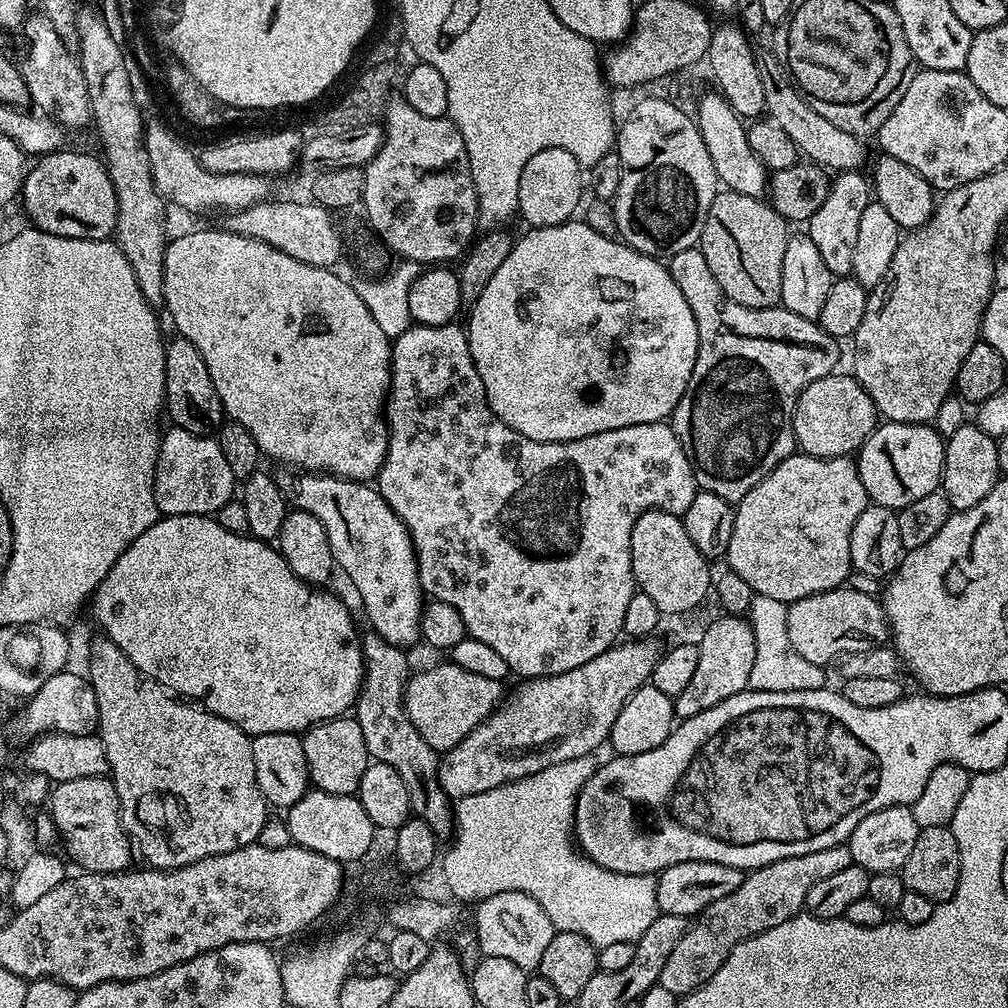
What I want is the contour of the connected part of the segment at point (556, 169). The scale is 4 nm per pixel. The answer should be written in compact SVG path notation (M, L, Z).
M547 148L538 150L526 166L522 166L522 178L518 182L518 216L528 223L529 229L553 228L567 224L581 207L580 195L586 192L586 176L578 158L570 150Z

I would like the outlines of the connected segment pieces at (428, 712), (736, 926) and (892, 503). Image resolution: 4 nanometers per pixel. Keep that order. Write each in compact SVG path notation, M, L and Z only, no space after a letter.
M451 662L436 664L425 672L409 679L404 687L404 709L418 734L426 738L430 747L443 754L458 746L470 730L474 730L490 715L506 695L505 685L499 680L482 678L482 674L470 674L462 666Z
M842 843L826 850L814 850L814 854L782 858L778 862L751 869L734 894L726 894L726 898L718 898L718 902L706 906L706 910L693 923L697 924L693 928L692 925L685 927L682 938L678 938L674 950L670 950L670 958L666 958L666 966L662 966L658 983L678 998L689 996L716 973L722 962L726 962L734 946L801 915L810 889L817 882L822 882L822 878L831 878L837 870L846 870L846 866L851 864L850 850L847 843Z
M877 423L855 457L856 469L866 486L869 501L878 506L899 510L917 498L937 491L944 479L944 446L946 440L932 424Z

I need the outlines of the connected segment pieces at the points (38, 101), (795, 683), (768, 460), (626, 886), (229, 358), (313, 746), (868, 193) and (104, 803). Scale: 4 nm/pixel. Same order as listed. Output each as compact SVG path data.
M42 14L29 15L22 35L28 43L28 49L24 52L24 60L19 61L20 73L22 78L26 78L26 90L30 90L32 104L66 130L84 128L87 124L89 127L93 123L90 94L86 90L86 78L73 49L65 46L62 38L58 38L54 31L54 26L50 26L50 22Z
M753 595L748 607L749 624L754 630L754 665L750 672L748 688L755 692L788 693L820 689L827 685L827 672L821 665L807 662L790 644L786 629L788 607L776 598Z
M698 246L678 250L678 254L674 254L667 261L666 267L668 273L674 278L674 282L678 282L678 290L682 290L682 298L686 298L686 302L690 305L690 314L694 314L698 326L698 354L694 362L694 370L690 374L690 382L686 386L678 406L671 414L670 423L676 431L676 437L680 439L686 454L692 461L697 489L718 494L718 498L729 502L739 502L743 496L750 494L750 490L754 490L754 486L758 486L758 482L762 482L762 478L766 478L766 474L770 474L770 470L774 470L774 466L778 466L786 457L797 451L794 430L792 429L792 411L796 405L796 398L810 382L814 382L823 376L831 376L837 371L836 363L840 360L840 348L836 344L839 343L837 337L826 334L826 330L820 327L817 321L802 318L791 312L789 308L783 306L751 308L731 300L718 286L714 274L710 274L710 265L706 262L706 258Z
M595 755L583 756L582 758L570 758L570 762L562 762L558 766L546 766L546 770L538 770L538 774L530 774L526 778L518 778L514 782L509 784L503 784L498 786L494 790L482 790L482 794L470 794L469 796L463 796L462 799L455 801L454 804L454 835L451 837L450 843L447 845L448 853L444 856L444 884L448 887L448 892L456 900L465 900L469 906L475 905L477 902L490 898L494 894L502 894L503 892L521 892L526 894L530 898L534 898L534 902L538 902L538 906L542 906L542 910L546 910L546 918L550 918L553 929L556 932L573 932L574 934L582 934L585 936L590 943L595 944L597 949L602 946L610 946L610 942L635 942L640 939L642 934L646 934L646 930L654 922L654 918L660 912L660 907L658 906L658 898L656 897L656 876L643 876L642 874L618 874L614 870L606 870L602 866L598 866L598 862L594 862L590 857L585 856L583 852L580 851L579 847L574 843L574 825L576 822L576 796L582 790L582 786L585 782L596 773L598 767L598 760Z
M204 228L201 232L188 232L185 236L169 239L168 248L164 252L164 302L172 315L172 324L179 335L196 347L202 354L202 362L206 362L206 370L210 370L210 378L214 381L214 390L218 390L218 398L224 407L224 415L229 421L240 423L249 431L254 442L265 457L281 460L284 464L293 464L308 474L327 474L340 476L343 480L375 481L384 465L388 449L388 422L386 419L386 401L388 387L392 384L392 345L390 339L374 322L373 315L366 308L366 303L355 292L353 285L339 276L339 271L318 266L306 266L306 262L298 262L298 258L290 258L282 250L274 250L274 246L266 246L266 242L258 242L254 238L246 238L242 234L234 234L227 230Z
M348 714L315 724L303 733L306 750L308 779L313 789L326 794L356 796L360 791L362 774L366 774L370 757L366 750L366 738L362 738L362 726Z
M863 171L841 172L831 181L822 206L814 211L806 223L806 234L812 239L814 246L818 246L818 255L833 277L852 276L858 225L862 218L862 210L866 210L873 196L869 177Z
M107 775L61 780L50 792L50 815L59 839L86 872L122 872L134 860L134 845L120 821L116 787Z

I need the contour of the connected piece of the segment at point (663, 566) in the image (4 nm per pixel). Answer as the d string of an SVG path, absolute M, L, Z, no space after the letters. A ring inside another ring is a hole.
M657 508L644 512L634 522L630 554L637 589L645 592L665 617L692 612L707 596L709 599L714 572L708 569L709 561L698 550L698 546L690 542L690 534L686 534L681 517Z

